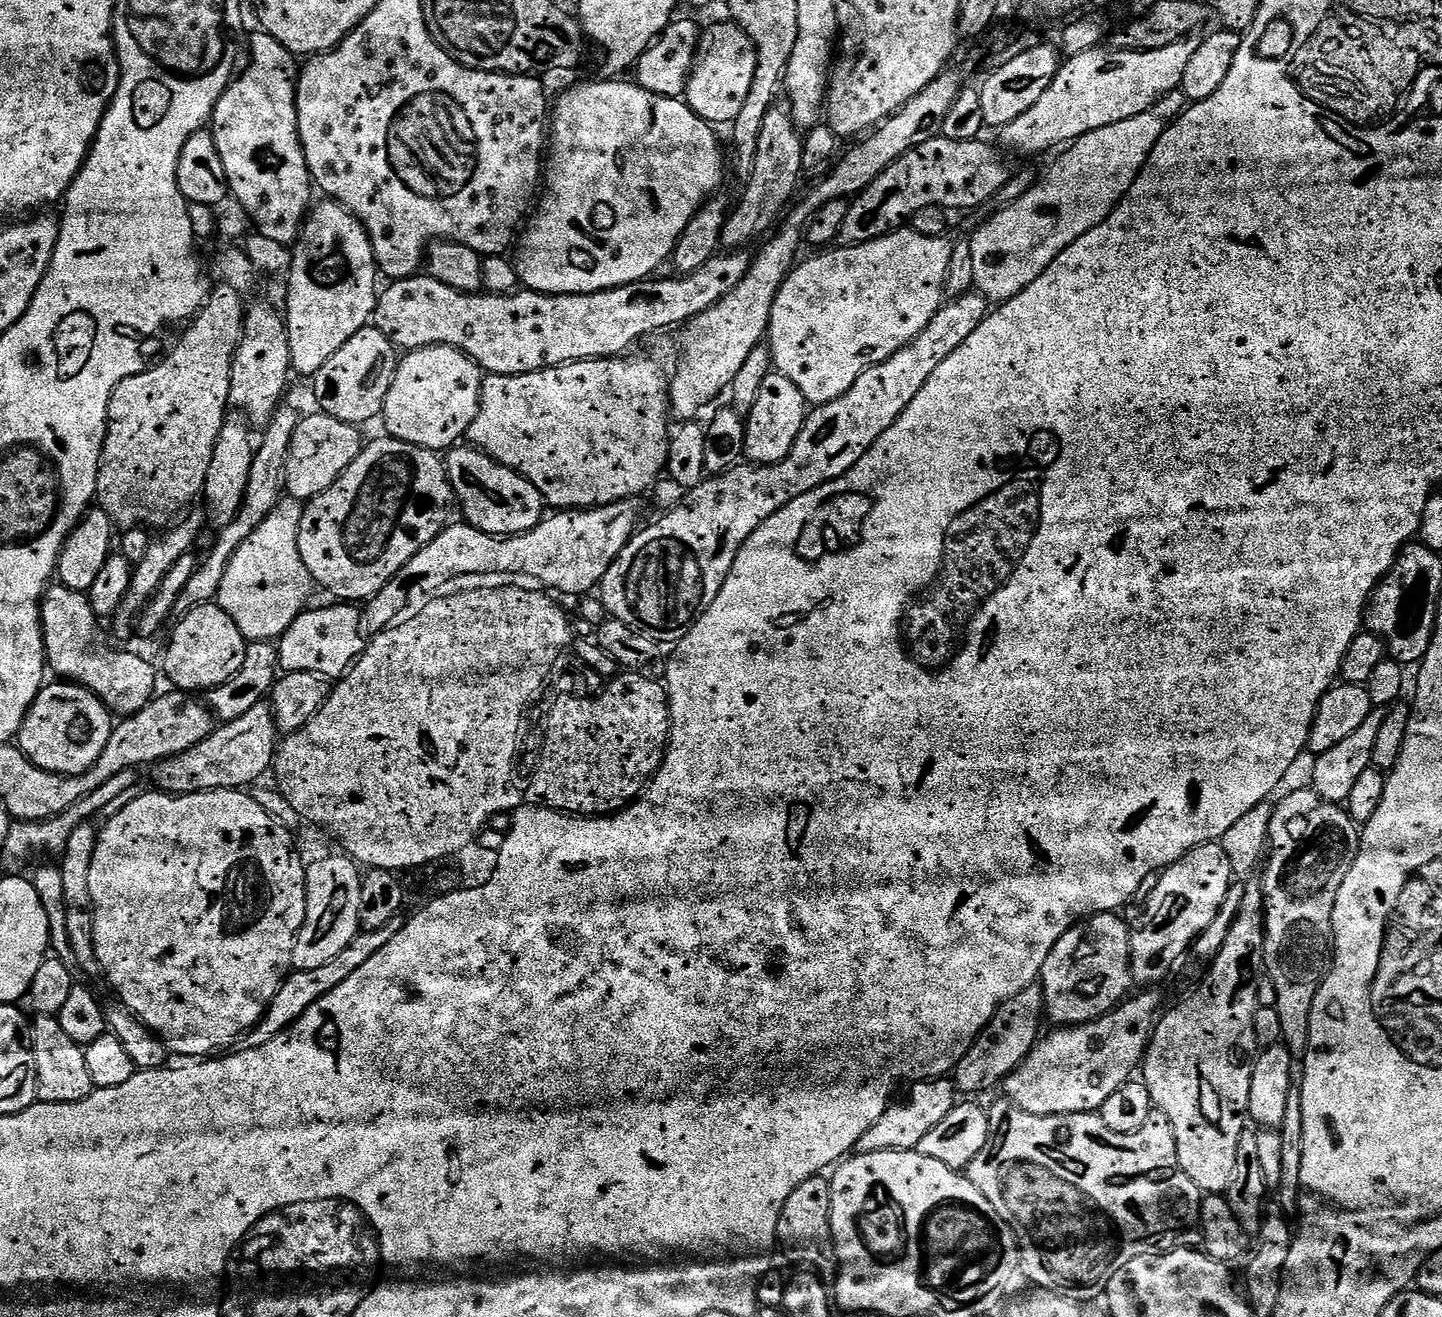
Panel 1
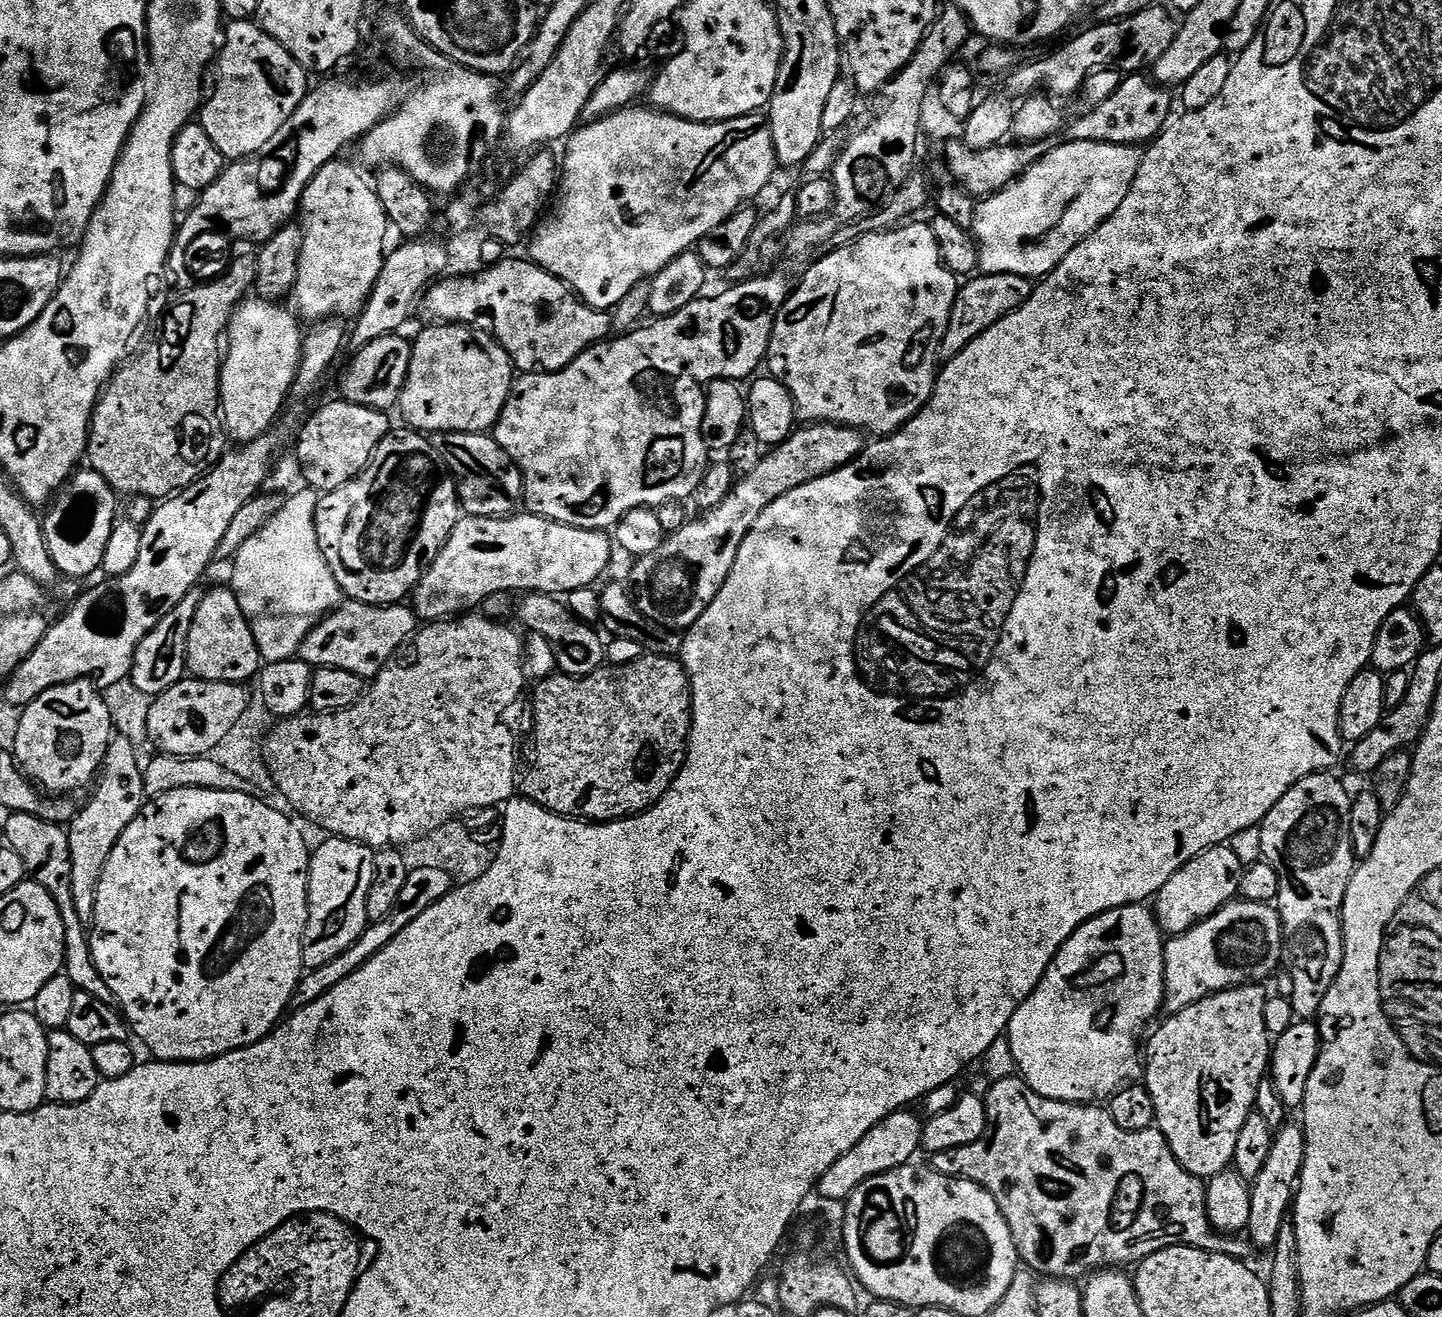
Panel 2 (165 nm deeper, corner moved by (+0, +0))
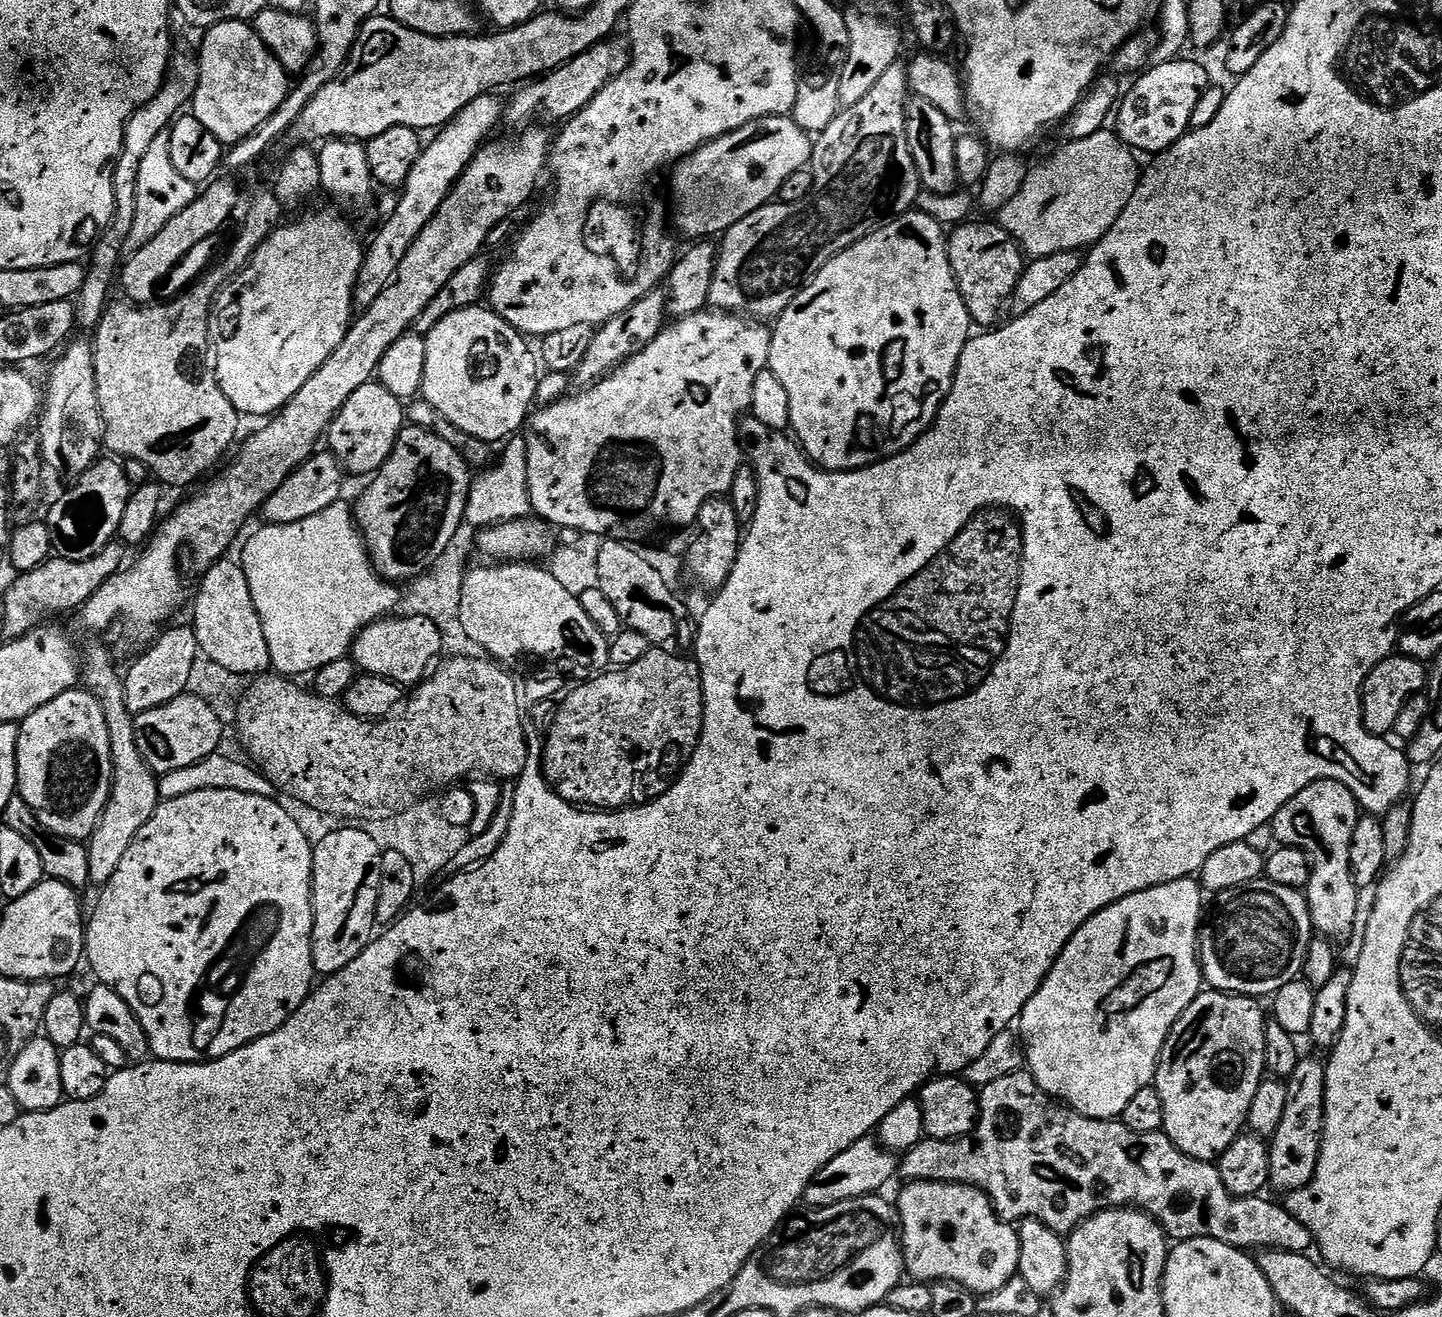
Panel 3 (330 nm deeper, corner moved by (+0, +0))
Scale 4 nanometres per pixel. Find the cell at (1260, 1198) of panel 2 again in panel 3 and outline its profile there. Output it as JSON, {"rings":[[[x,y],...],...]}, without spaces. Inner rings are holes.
{"rings":[[[1301,1058],[1286,1083],[1286,1110],[1282,1113],[1278,1130],[1270,1137],[1268,1144],[1268,1183],[1281,1194],[1297,1192],[1316,1176],[1320,1139],[1324,1133],[1324,1064]]]}

